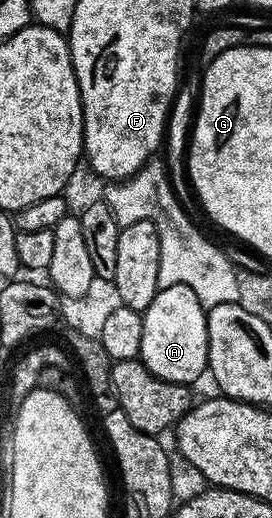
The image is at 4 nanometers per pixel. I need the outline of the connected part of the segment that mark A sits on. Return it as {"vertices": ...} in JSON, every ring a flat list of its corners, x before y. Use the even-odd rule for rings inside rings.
{"vertices":[[182,285,162,287,142,312,142,348,139,361,163,382,192,382,208,369,206,307,190,288]]}

